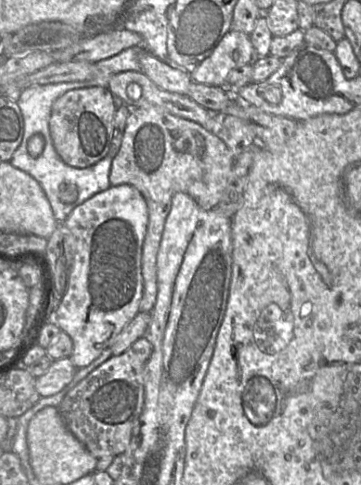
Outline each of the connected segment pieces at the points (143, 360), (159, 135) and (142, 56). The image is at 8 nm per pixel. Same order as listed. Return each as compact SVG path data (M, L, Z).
M139 338L124 353L110 357L90 372L57 407L69 431L97 459L121 455L127 448L144 407L145 367L151 355L151 342Z
M136 106L136 107L130 107L129 108L129 115L126 120L126 124L123 130L123 135L122 135L122 140L120 147L117 151L117 153L114 155L112 162L111 162L111 169L110 169L110 174L109 174L109 182L111 186L118 186L118 185L131 185L135 189L137 189L142 196L144 197L146 204L147 204L147 209L148 209L148 226L147 226L147 232L145 235L145 239L143 242L143 248L142 248L142 276L143 276L143 296L140 302L140 311L145 312L145 313L151 313L153 310L156 299L157 299L157 293L158 293L158 286L157 286L157 255L162 239L162 234L164 230L164 225L166 222L166 218L171 210L171 201L172 197L176 193L185 193L189 195L191 198L195 200L195 202L204 210L212 210L212 209L217 209L220 200L223 196L223 193L227 187L227 184L229 182L229 178L231 176L232 172L232 167L234 164L235 158L231 155L230 150L228 149L227 145L223 142L223 140L214 133L211 133L204 129L201 125L172 115L168 111L157 107L157 106Z
M145 48L139 51L138 62L140 71L160 89L188 95L192 81L187 72L172 68Z

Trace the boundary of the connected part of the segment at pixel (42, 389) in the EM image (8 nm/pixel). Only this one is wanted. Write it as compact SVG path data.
M70 358L54 360L49 369L36 378L36 391L41 397L53 396L72 381L75 373L76 367Z

